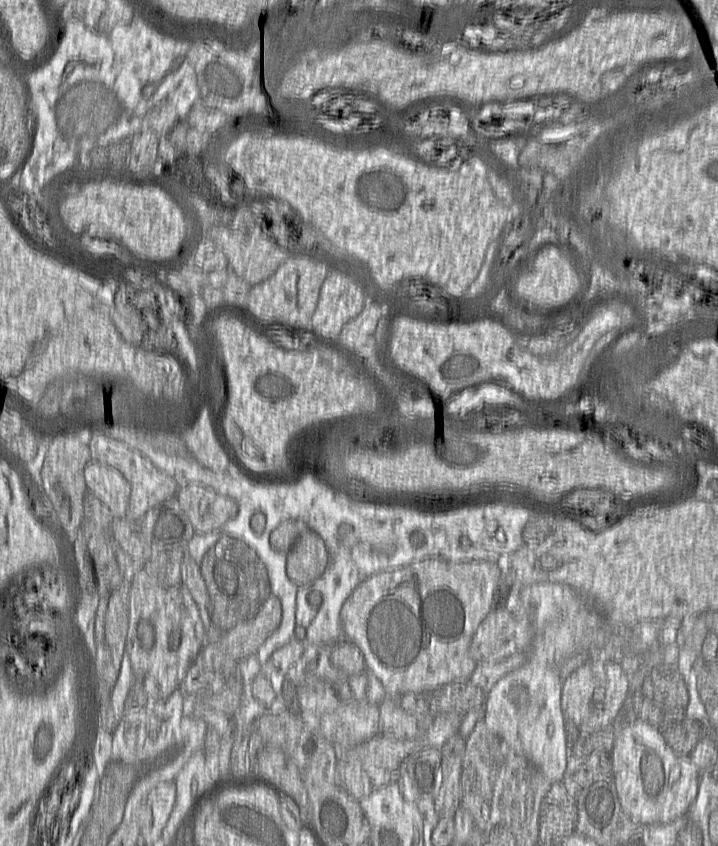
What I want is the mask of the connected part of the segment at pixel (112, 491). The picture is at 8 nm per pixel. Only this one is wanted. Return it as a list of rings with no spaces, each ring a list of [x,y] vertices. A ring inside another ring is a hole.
[[[91,459],[85,466],[84,476],[88,491],[109,508],[114,518],[124,518],[131,486],[122,473]]]

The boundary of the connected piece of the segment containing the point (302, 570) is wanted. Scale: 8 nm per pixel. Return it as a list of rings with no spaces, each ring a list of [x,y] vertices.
[[[310,529],[301,533],[287,554],[287,577],[297,586],[309,586],[327,566],[328,552],[321,536]]]

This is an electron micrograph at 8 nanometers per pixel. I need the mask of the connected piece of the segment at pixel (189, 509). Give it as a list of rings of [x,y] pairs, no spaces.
[[[188,485],[179,488],[176,497],[196,532],[211,533],[235,518],[238,514],[237,502],[217,493],[212,487]]]

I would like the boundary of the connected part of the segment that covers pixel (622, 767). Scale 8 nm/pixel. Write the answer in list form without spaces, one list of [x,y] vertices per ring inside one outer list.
[[[640,719],[616,732],[612,753],[612,780],[622,811],[645,825],[669,823],[686,815],[698,793],[700,773],[689,756],[679,756],[666,744],[660,727]]]

